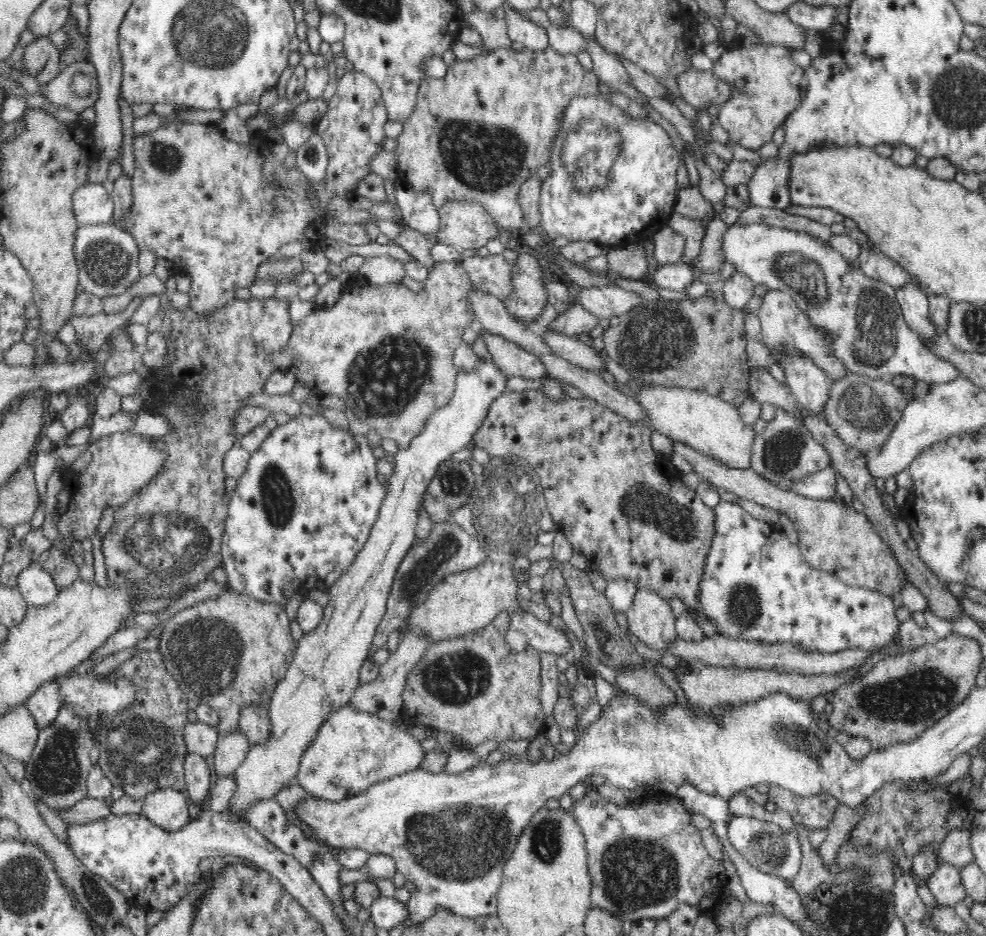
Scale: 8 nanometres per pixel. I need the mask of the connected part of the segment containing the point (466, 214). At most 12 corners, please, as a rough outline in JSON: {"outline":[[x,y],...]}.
{"outline":[[441,204],[437,242],[487,247],[503,230],[480,205]]}

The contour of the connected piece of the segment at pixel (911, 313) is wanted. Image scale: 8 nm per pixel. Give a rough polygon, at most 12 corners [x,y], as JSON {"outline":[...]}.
{"outline":[[914,284],[895,289],[908,326],[929,350],[940,332],[928,296]]}

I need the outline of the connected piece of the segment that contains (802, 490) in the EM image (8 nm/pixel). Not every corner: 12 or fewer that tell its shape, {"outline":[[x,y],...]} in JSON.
{"outline":[[835,468],[808,472],[792,482],[791,492],[808,499],[832,500]]}

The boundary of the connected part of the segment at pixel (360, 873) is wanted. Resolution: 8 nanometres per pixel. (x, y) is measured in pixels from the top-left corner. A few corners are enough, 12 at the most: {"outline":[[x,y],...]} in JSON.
{"outline":[[373,854],[358,870],[338,870],[340,883],[393,878],[397,866],[386,854]]}

